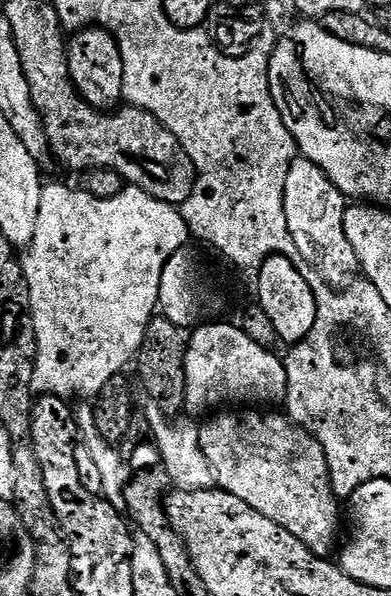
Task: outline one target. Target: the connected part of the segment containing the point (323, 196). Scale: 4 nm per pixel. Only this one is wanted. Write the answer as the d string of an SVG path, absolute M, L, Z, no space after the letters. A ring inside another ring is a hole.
M298 156L290 164L287 182L284 184L284 213L287 214L288 228L295 238L309 238L322 252L321 272L324 283L338 290L354 283L360 273L360 262L355 248L347 239L346 210L347 198L335 183L327 178L325 171L310 159Z

